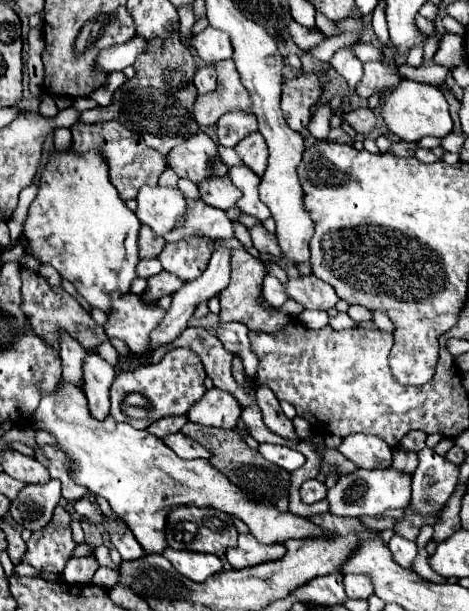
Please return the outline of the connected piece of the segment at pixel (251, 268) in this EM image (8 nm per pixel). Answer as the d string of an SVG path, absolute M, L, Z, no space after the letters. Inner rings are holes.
M238 249L230 253L230 267L232 267L232 277L228 287L218 295L220 297L220 321L238 321L244 323L252 331L262 331L262 333L278 333L288 321L290 315L284 313L274 313L258 307L258 297L262 297L262 279L266 275L266 267L260 259L252 257L248 251Z

